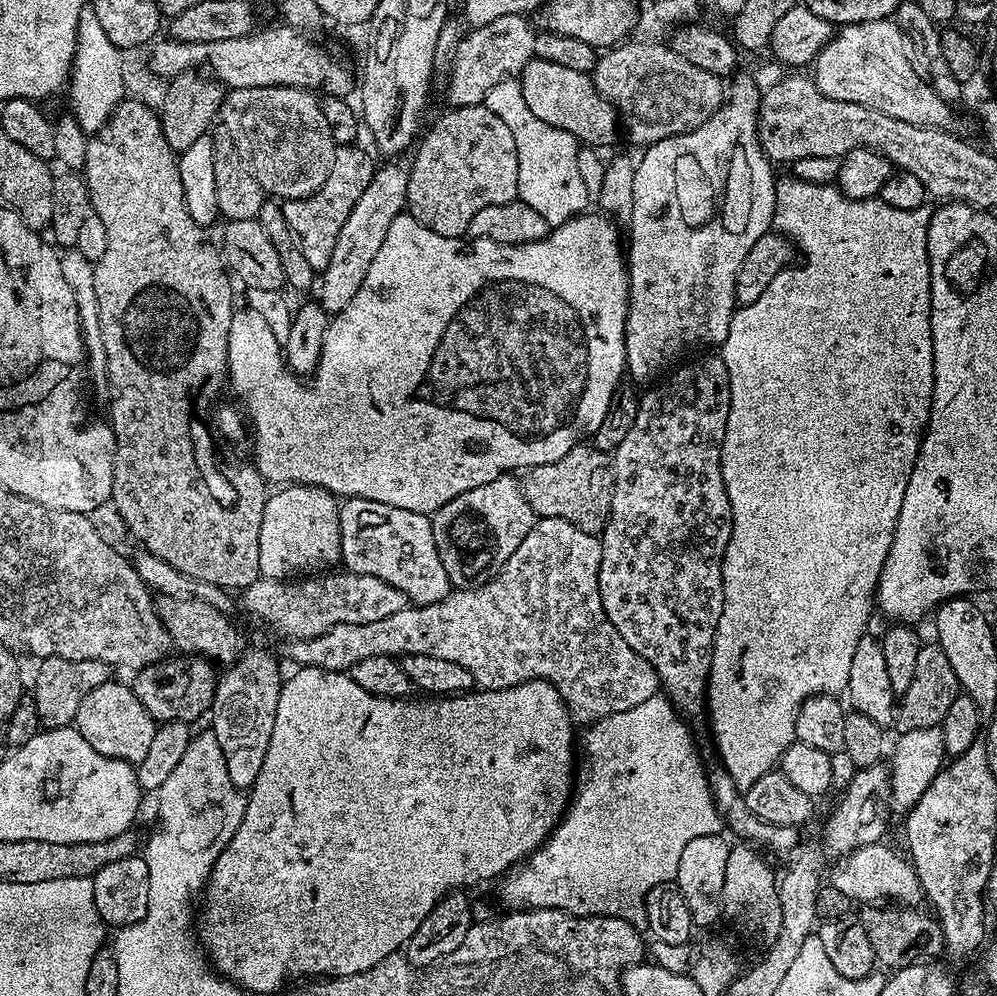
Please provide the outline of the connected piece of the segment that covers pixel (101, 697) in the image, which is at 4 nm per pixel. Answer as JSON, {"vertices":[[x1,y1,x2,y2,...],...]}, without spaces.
{"vertices":[[109,682,98,686,98,690,90,690,90,694,82,698,82,706,78,706,74,728,83,736,84,742,92,747,93,752,139,766,149,753,150,742,153,741,158,722,149,714,146,706,138,702,127,683,116,683]]}

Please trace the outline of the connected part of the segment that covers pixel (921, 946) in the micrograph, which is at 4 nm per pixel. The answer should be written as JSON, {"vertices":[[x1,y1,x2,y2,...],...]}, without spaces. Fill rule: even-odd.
{"vertices":[[864,906,859,909,860,925,870,938,877,965,888,970,913,967,923,956,936,956,940,952,942,936,939,923,914,906],[885,964,885,966,883,965],[888,967,888,968,887,968]]}

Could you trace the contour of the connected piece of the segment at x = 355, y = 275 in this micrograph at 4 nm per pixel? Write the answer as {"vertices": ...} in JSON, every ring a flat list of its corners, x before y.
{"vertices":[[384,162,376,169,370,178,370,186,362,190,362,198,350,210,350,218,342,226,338,234,338,242,334,246,334,254,330,258,330,266,318,276,318,303,324,307,325,312,335,314,346,310,350,306,350,298,358,294,358,286,370,271,370,262,378,254,382,242,386,242,386,230,390,230,390,222,398,218,408,203,408,171,400,162]]}

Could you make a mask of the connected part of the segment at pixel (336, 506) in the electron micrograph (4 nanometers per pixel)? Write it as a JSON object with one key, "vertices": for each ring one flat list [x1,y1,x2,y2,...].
{"vertices":[[288,484,281,488,284,488,281,492,273,491,269,495,262,514,258,550,261,577,282,580,293,574,327,573,341,563,340,504,337,497,324,488,309,484]]}

